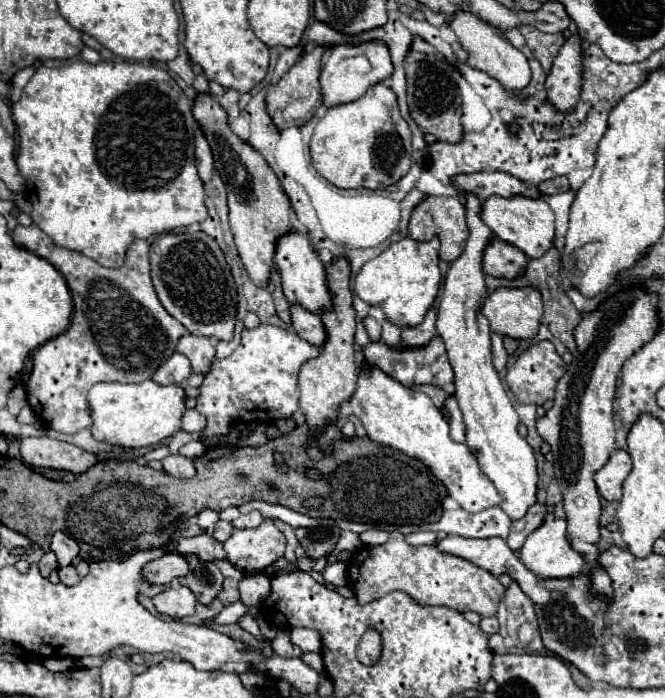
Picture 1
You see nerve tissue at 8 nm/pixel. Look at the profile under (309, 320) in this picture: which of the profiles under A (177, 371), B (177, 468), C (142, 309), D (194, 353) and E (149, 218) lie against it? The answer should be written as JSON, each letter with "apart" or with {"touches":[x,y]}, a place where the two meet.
{"A":"apart","B":"apart","C":"apart","D":"apart","E":"apart"}

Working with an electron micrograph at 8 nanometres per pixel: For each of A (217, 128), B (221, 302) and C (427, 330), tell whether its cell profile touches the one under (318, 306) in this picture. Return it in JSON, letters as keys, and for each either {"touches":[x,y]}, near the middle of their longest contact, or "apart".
{"A":{"touches":[275,248]},"B":"apart","C":"apart"}

